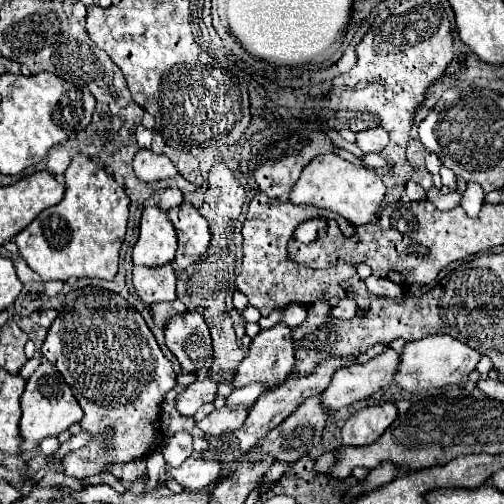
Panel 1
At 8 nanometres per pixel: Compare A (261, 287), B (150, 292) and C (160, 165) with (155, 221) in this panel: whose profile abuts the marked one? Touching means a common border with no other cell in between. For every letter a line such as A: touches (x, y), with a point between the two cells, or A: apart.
A: apart
B: touches (153, 266)
C: apart

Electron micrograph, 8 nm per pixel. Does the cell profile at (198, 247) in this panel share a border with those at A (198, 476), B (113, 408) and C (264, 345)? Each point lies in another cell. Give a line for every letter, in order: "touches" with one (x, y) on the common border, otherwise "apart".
A: apart
B: apart
C: apart

